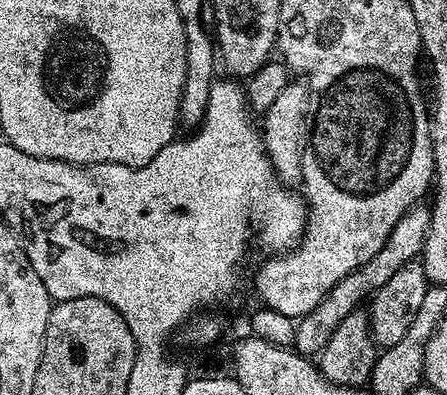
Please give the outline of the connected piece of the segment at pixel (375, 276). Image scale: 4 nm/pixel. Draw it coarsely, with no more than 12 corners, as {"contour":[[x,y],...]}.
{"contour":[[418,204],[387,244],[311,313],[296,319],[298,354],[319,355],[345,316],[420,255],[431,210]]}

